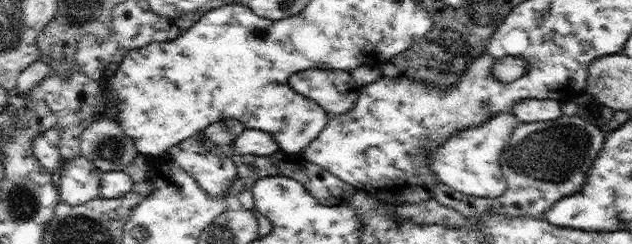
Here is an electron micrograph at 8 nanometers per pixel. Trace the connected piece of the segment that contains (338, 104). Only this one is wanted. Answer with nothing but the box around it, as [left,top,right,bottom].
[289,69,362,116]

